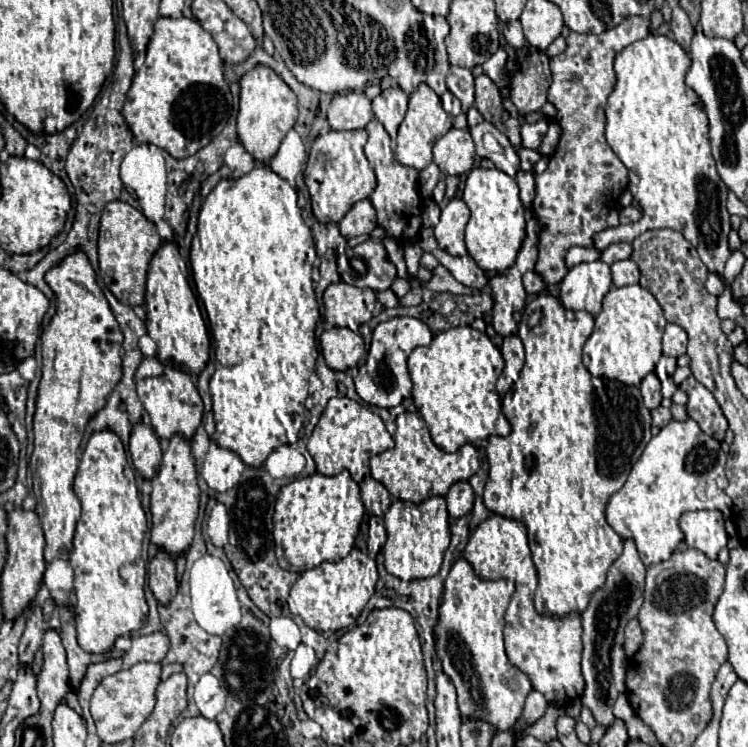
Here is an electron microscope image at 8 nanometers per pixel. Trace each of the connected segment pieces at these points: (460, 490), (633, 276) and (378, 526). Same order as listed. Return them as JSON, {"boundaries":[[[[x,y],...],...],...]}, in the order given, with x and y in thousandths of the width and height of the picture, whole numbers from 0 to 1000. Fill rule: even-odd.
{"boundaries":[[[[618,643],[618,645],[607,645],[607,651],[602,651],[599,661],[596,661],[596,672],[599,672],[599,688],[607,693],[618,693],[631,683],[631,672],[634,672],[634,659],[631,651]]],[[[829,348],[829,351],[821,351],[821,353],[816,356],[816,361],[818,361],[821,383],[853,380],[856,364],[853,364],[853,356],[850,356],[845,348]]],[[[497,691],[492,701],[491,734],[495,739],[504,742],[517,723],[516,707],[511,701],[511,693],[505,693],[505,691]]]]}

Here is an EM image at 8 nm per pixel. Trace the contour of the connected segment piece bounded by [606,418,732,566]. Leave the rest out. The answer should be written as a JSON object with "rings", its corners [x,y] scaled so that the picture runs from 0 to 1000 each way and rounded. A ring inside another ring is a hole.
{"rings":[[[898,562],[893,570],[888,570],[864,597],[853,618],[845,624],[842,637],[837,648],[816,667],[810,677],[810,696],[813,701],[826,712],[832,723],[845,720],[858,752],[864,758],[888,752],[896,747],[904,736],[904,731],[914,723],[914,715],[909,710],[909,691],[920,683],[963,683],[971,693],[979,685],[979,667],[968,659],[973,651],[973,640],[968,635],[971,624],[971,608],[963,600],[963,592],[949,586],[936,576],[936,570],[928,562],[906,565]]]}

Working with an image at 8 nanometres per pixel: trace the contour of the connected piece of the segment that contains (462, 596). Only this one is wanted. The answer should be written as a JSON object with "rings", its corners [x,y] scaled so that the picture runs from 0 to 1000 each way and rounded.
{"rings":[[[615,747],[604,755],[594,779],[583,849],[583,870],[591,897],[602,905],[612,926],[618,959],[647,961],[666,977],[679,977],[698,956],[703,932],[711,926],[709,908],[698,902],[674,873],[674,822],[687,795],[682,776],[642,776],[631,758]]]}

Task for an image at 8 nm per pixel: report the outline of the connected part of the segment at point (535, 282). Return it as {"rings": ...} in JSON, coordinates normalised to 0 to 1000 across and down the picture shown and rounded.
{"rings":[[[706,361],[701,369],[698,369],[698,378],[701,378],[701,388],[706,391],[706,396],[717,396],[717,394],[725,394],[733,383],[730,378],[725,378],[725,369],[714,361]]]}

